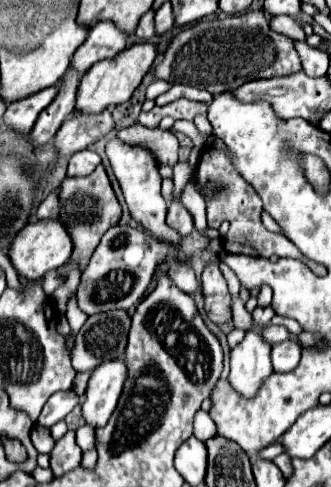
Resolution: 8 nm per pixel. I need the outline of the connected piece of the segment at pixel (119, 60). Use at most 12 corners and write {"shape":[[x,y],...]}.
{"shape":[[126,46],[80,80],[76,112],[130,100],[156,46]]}

